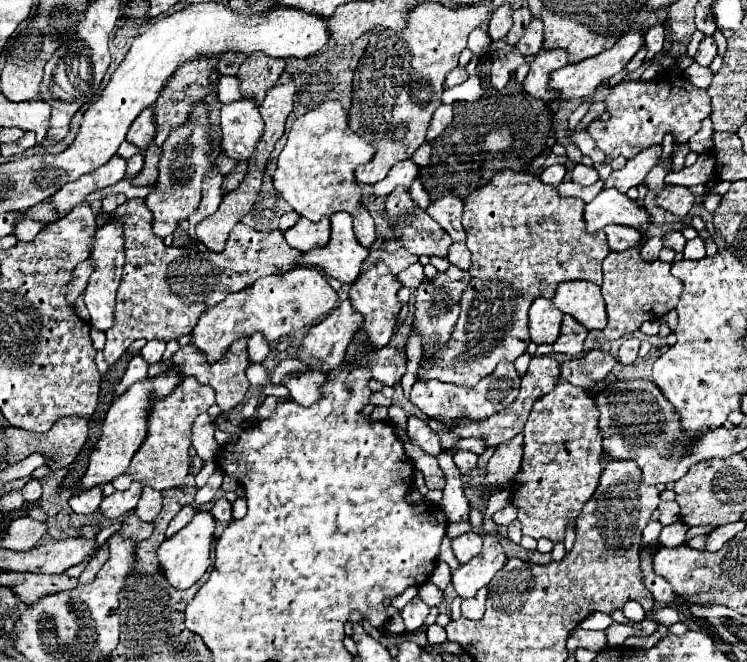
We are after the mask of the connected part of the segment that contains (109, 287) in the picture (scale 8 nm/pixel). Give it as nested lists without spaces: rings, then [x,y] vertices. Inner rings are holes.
[[[114,219],[96,231],[96,247],[92,251],[92,259],[96,261],[96,269],[90,277],[88,287],[86,287],[84,301],[86,301],[86,307],[90,311],[90,325],[104,333],[114,325],[116,291],[120,285],[122,267],[124,267],[124,221],[122,219]]]

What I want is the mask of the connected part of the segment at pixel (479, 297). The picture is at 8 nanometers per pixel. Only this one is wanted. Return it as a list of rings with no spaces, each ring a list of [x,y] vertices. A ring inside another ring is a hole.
[[[510,169],[506,171],[498,171],[494,173],[492,181],[480,189],[474,189],[468,199],[464,201],[464,225],[466,225],[466,245],[472,253],[472,267],[470,267],[470,275],[472,275],[472,281],[468,283],[466,291],[462,293],[462,301],[460,301],[460,317],[450,333],[450,339],[446,343],[430,343],[430,347],[424,349],[424,355],[430,357],[434,353],[434,361],[432,361],[432,367],[418,367],[416,371],[416,379],[422,379],[422,381],[428,381],[428,379],[438,379],[438,381],[446,381],[446,383],[454,383],[454,385],[466,385],[466,387],[474,387],[484,375],[490,375],[496,365],[504,359],[504,361],[516,361],[522,353],[526,353],[526,347],[530,343],[530,335],[528,335],[528,309],[532,305],[534,299],[538,297],[546,297],[546,299],[552,299],[554,297],[554,291],[556,287],[562,283],[562,281],[572,281],[572,279],[584,279],[584,281],[592,281],[594,285],[602,285],[602,261],[604,257],[610,253],[608,249],[608,243],[606,243],[606,235],[604,231],[596,231],[596,233],[588,233],[586,231],[586,225],[584,225],[584,217],[582,217],[582,211],[584,211],[584,201],[580,199],[574,199],[574,197],[560,197],[558,191],[554,187],[548,187],[544,185],[542,181],[538,181],[536,175],[528,175],[528,173],[514,173]]]

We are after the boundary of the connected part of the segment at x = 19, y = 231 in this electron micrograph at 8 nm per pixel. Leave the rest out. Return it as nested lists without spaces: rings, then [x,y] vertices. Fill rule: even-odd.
[[[23,212],[18,219],[16,219],[16,227],[14,227],[13,235],[18,241],[34,241],[34,237],[46,227],[48,223],[44,221],[36,221],[32,219],[28,213]]]

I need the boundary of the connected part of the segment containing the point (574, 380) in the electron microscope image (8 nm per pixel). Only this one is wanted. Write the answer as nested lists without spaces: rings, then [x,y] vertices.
[[[596,349],[584,357],[576,357],[572,361],[562,363],[562,375],[560,379],[582,387],[582,389],[590,389],[596,383],[600,383],[604,377],[608,377],[608,373],[612,371],[616,359],[602,349]]]

